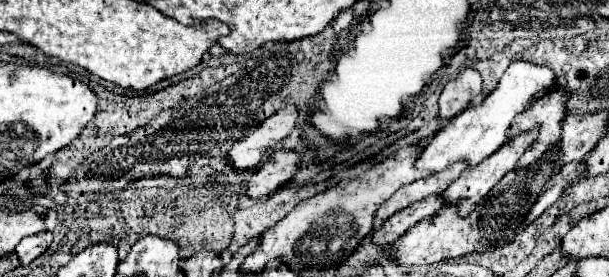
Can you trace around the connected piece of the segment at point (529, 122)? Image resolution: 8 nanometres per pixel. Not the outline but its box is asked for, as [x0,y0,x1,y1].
[507,91,565,169]

